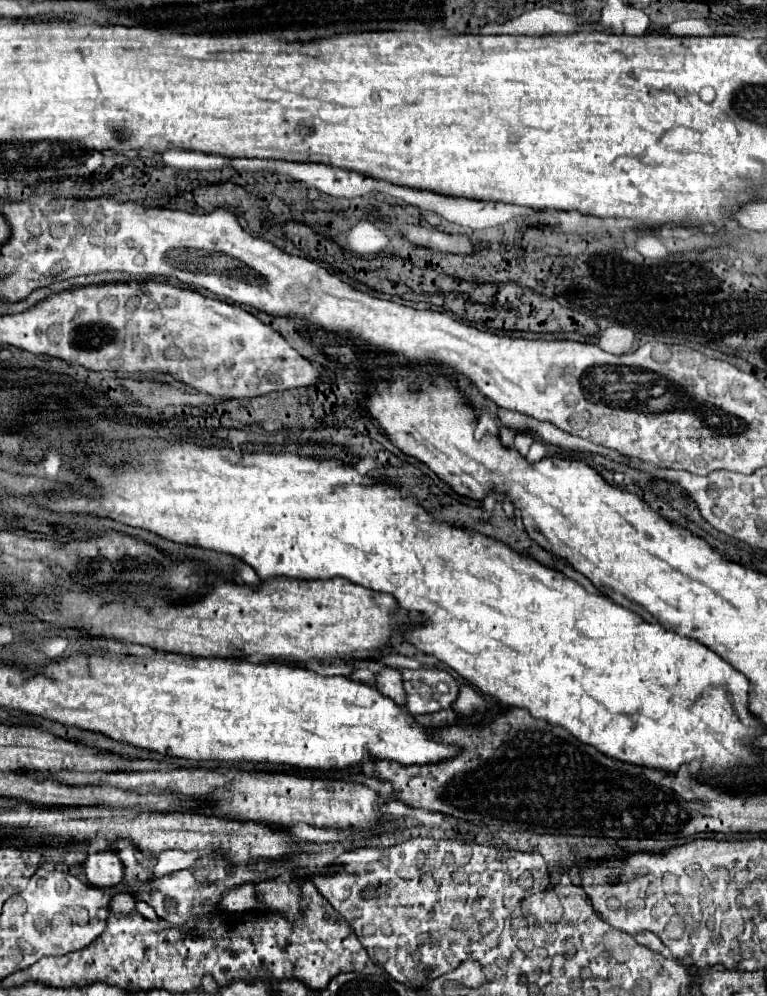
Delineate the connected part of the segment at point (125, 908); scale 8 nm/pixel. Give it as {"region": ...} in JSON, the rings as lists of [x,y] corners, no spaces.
{"region":[[[126,892],[122,894],[116,894],[112,900],[110,900],[110,910],[114,912],[132,912],[136,906],[134,906],[134,898]]]}

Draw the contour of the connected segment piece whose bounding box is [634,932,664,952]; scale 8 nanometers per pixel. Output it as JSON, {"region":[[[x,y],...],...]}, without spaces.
{"region":[[[642,932],[638,936],[634,936],[636,942],[640,942],[642,946],[648,946],[650,950],[656,950],[656,952],[664,952],[664,946],[662,946],[662,940],[658,940],[656,934],[650,934],[650,932]]]}

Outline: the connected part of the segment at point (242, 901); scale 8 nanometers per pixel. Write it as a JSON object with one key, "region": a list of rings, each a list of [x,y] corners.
{"region":[[[252,884],[236,886],[234,890],[224,892],[220,898],[220,906],[228,912],[248,912],[256,906],[254,902],[256,902],[256,898],[254,898],[254,886]]]}

